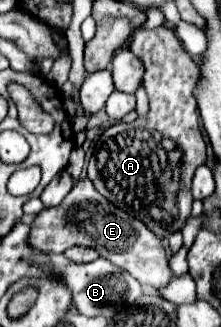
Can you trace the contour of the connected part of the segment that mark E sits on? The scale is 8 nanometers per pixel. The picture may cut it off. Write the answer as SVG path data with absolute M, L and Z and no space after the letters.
M79 179L61 205L45 207L35 215L29 231L29 245L41 253L65 253L75 245L97 249L103 259L111 261L119 269L127 269L127 273L133 275L141 285L155 289L165 287L173 277L159 237L151 233L139 219L111 207L111 203L97 193L89 179Z

